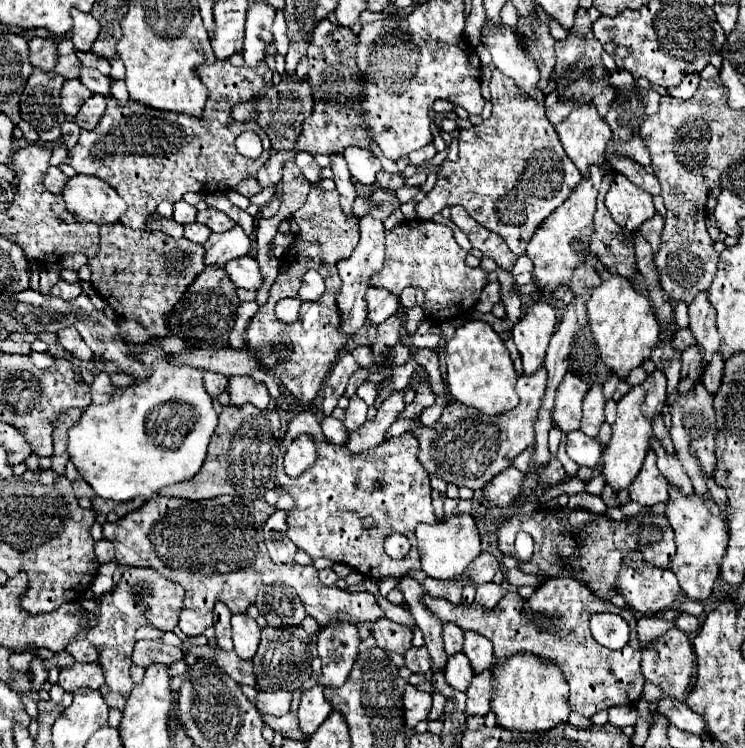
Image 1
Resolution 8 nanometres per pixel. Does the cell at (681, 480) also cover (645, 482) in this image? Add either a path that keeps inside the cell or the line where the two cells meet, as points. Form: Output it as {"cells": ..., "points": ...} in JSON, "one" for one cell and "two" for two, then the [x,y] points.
{"cells":"two","points":[[650,449],[654,450],[657,455],[657,468],[659,468],[661,474],[670,483]]}

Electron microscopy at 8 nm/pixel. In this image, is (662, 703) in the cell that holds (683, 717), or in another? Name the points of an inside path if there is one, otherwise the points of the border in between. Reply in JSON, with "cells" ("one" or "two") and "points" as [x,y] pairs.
{"cells":"one","points":[[672,712]]}

